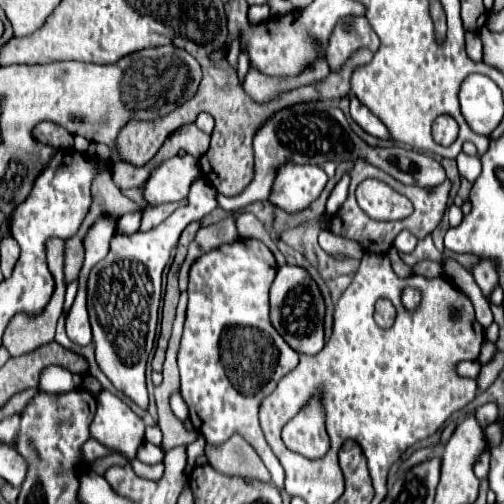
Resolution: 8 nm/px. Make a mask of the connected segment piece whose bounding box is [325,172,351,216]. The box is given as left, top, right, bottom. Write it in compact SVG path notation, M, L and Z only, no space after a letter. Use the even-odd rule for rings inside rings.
M347 172L347 174L343 174L343 178L337 182L337 186L333 188L333 192L331 192L329 200L327 200L327 208L325 208L325 214L327 214L327 216L333 216L333 214L341 208L341 204L347 200L349 182L351 182L351 178L349 178L349 172Z

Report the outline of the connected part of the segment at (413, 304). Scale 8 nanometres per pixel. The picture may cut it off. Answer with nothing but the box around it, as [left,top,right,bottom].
[401,288,421,310]

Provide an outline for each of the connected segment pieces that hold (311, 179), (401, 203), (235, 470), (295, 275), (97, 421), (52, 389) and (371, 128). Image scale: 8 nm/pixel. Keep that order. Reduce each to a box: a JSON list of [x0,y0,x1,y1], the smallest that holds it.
[[269,162,327,214],[365,180,413,220],[205,434,269,482],[269,266,323,354],[91,390,145,460],[39,366,83,394],[349,96,389,138]]

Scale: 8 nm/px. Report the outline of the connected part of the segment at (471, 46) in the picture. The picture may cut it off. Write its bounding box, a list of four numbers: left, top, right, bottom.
[467,32,483,60]

